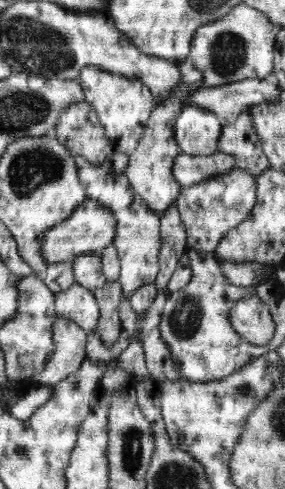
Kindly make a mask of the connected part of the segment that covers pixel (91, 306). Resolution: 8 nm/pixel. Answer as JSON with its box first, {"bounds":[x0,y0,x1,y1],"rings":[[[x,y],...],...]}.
{"bounds":[54,283,98,332],"rings":[[[74,283],[54,292],[55,316],[64,317],[91,332],[98,324],[98,305],[93,292]]]}

